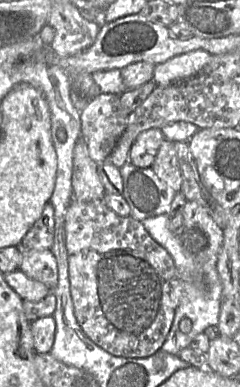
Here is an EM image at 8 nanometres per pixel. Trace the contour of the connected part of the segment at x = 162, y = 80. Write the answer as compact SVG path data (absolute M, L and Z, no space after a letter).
M205 50L176 55L154 67L153 80L157 86L167 86L196 75L212 58Z

